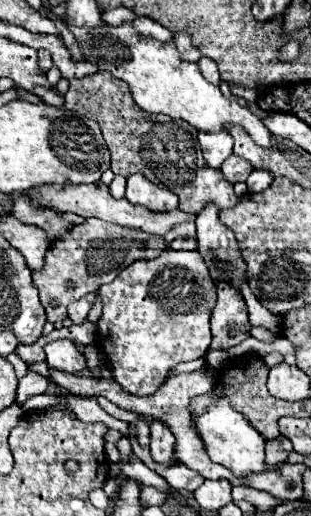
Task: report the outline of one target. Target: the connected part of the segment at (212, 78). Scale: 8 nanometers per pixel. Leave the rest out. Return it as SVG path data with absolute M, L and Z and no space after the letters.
M202 57L202 59L198 61L198 67L200 67L202 75L204 75L210 83L214 83L214 85L218 85L218 83L220 83L218 67L216 67L216 63L214 63L210 57Z

